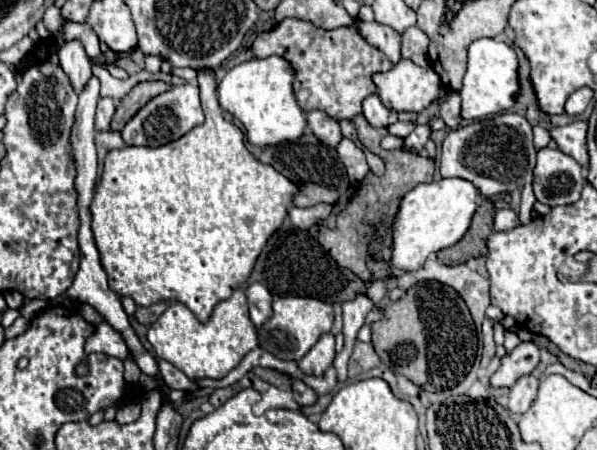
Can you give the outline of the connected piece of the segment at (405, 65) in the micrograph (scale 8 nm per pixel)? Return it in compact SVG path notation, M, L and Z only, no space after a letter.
M401 59L385 73L375 73L373 83L385 107L395 111L423 111L443 91L433 69L421 69L411 59Z

